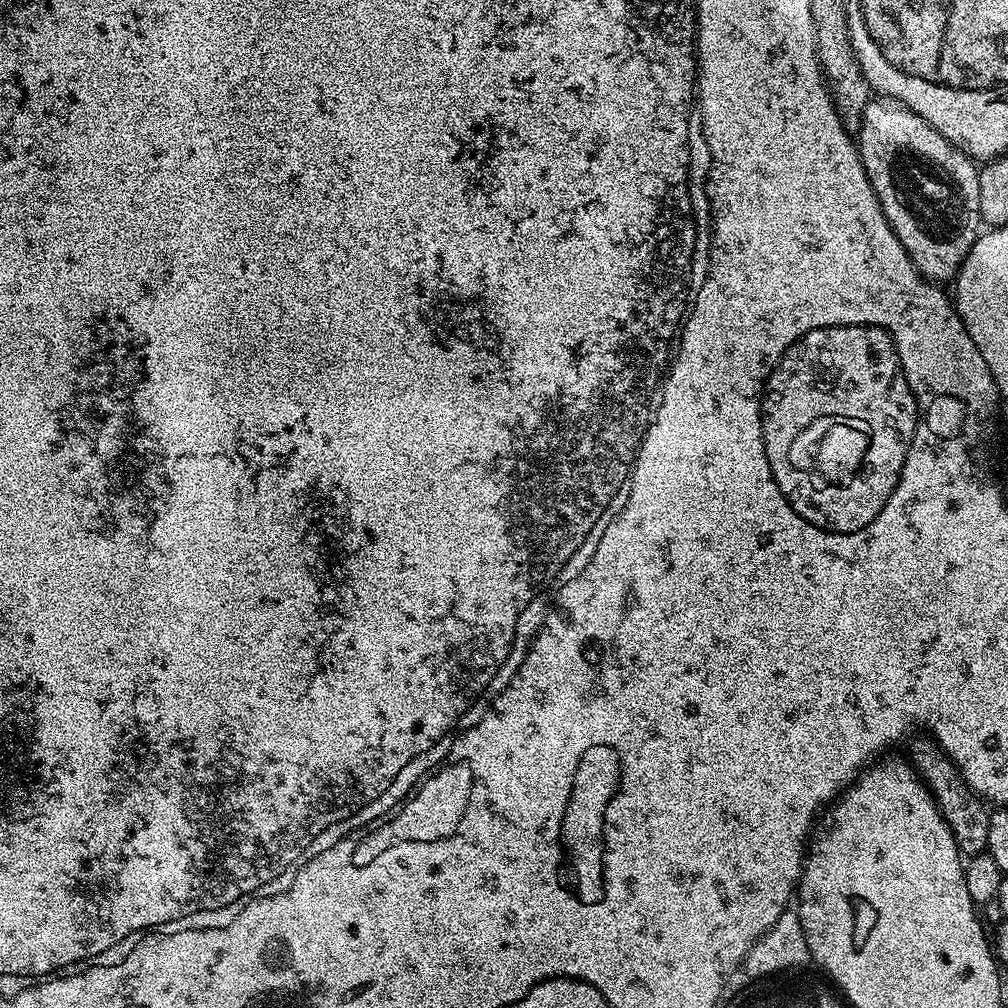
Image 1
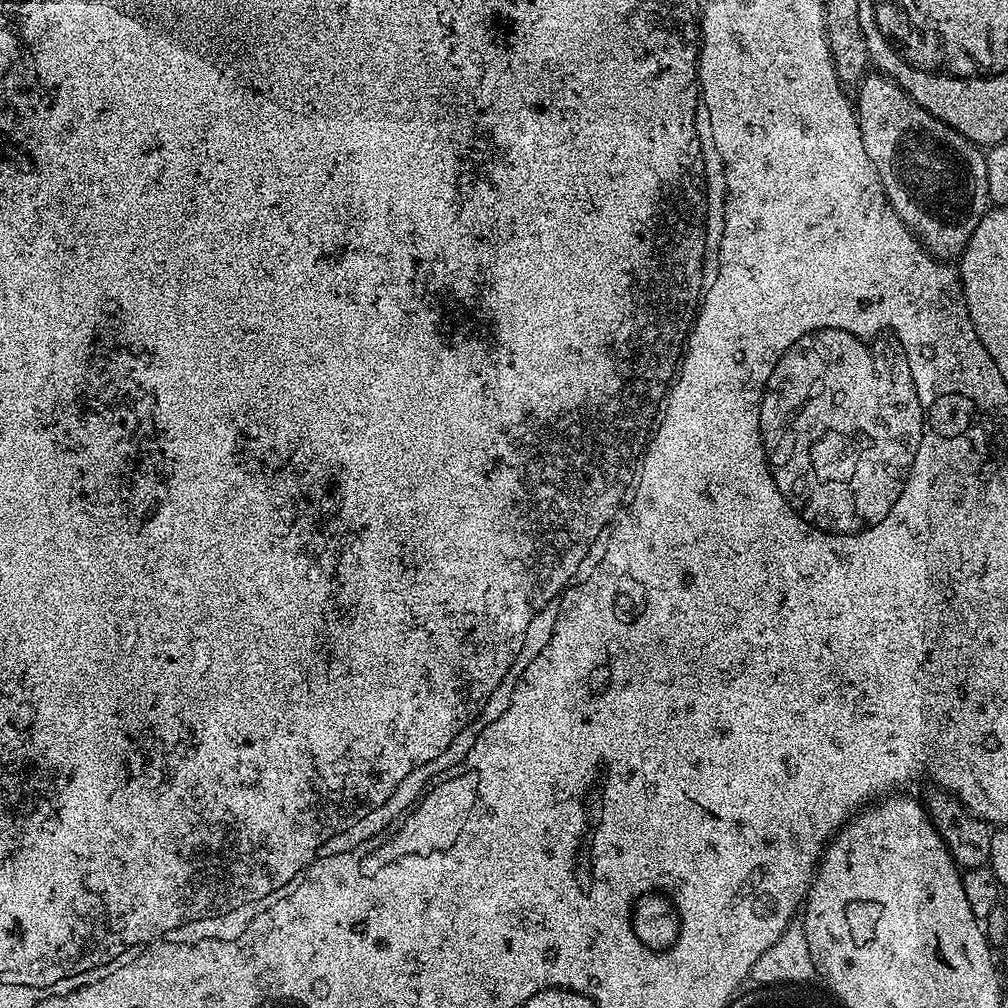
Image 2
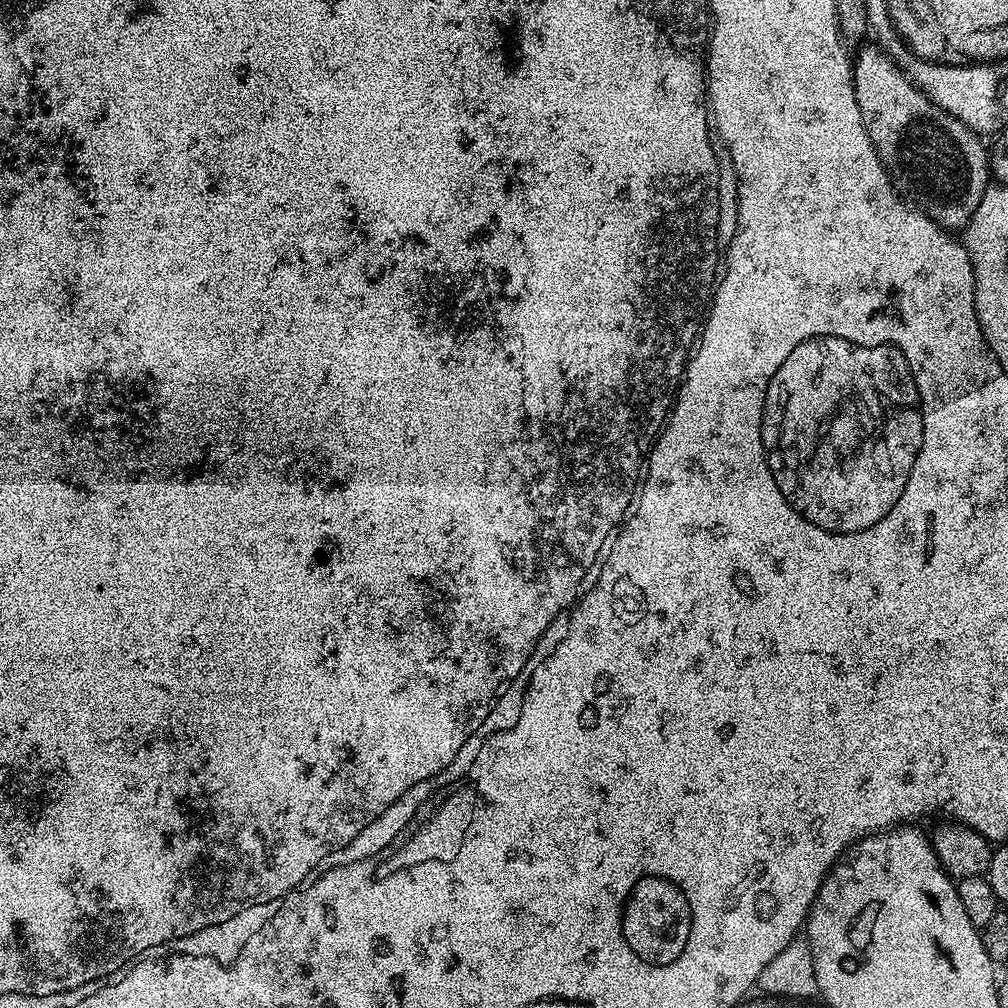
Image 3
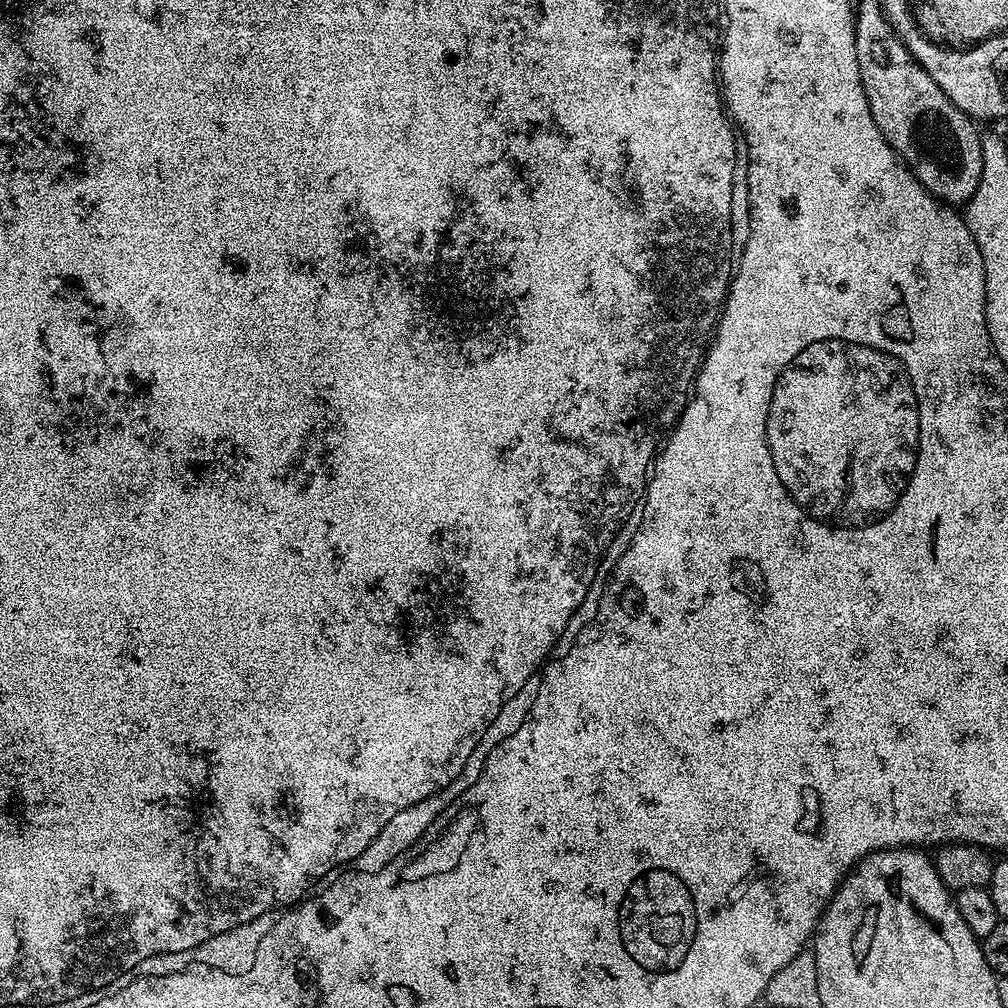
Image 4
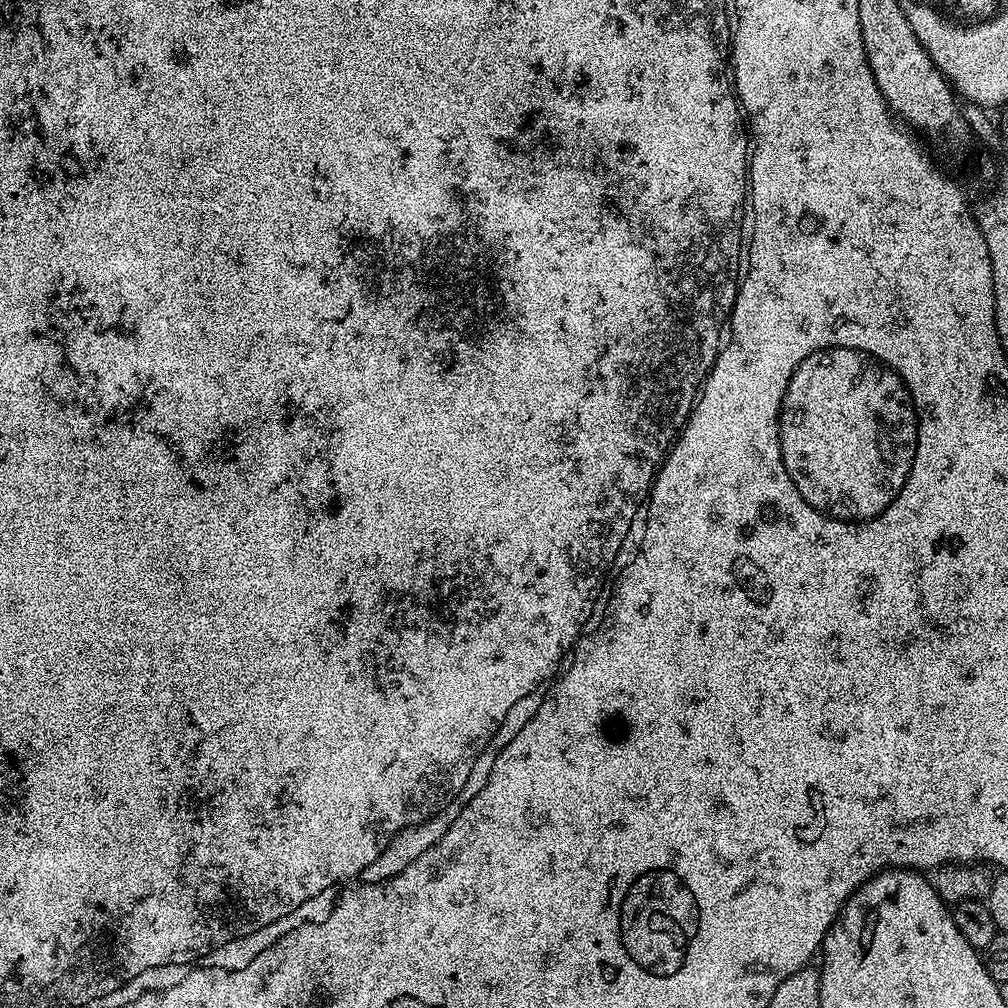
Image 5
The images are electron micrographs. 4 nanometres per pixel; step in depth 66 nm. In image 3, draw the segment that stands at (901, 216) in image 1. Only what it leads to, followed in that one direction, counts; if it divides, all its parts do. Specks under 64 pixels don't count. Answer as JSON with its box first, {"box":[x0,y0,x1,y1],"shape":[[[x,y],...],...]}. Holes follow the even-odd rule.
{"box":[852,42,990,230],"shape":[[[872,42],[868,43],[859,49],[861,52],[857,56],[855,53],[852,80],[856,84],[854,94],[858,98],[858,110],[862,110],[862,122],[866,126],[866,134],[870,134],[870,142],[874,142],[880,161],[884,163],[884,168],[892,177],[897,189],[911,197],[935,224],[949,230],[967,228],[968,219],[972,217],[974,210],[978,210],[978,202],[982,202],[982,194],[990,183],[989,149],[980,141],[983,139],[972,129],[967,128],[960,119],[939,108],[886,55],[883,48]]]}

